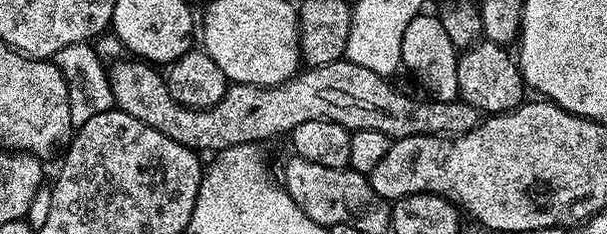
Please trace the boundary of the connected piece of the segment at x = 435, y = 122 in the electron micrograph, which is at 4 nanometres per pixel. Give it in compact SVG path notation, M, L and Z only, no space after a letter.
M127 60L124 66L119 66L114 71L110 71L110 83L112 86L112 95L115 97L114 105L118 109L123 110L129 116L133 116L137 120L141 120L141 124L149 124L149 128L157 128L157 132L161 132L161 136L169 136L169 140L177 140L177 144L181 144L185 148L196 152L204 152L203 150L212 150L212 152L218 152L221 150L228 150L234 146L240 146L241 144L264 144L270 138L275 138L278 134L283 136L290 135L293 128L297 128L297 124L305 124L308 120L329 120L333 124L341 124L346 130L364 130L370 128L373 132L385 132L385 136L389 136L391 139L404 138L405 136L417 136L418 134L438 134L440 136L454 136L457 134L464 134L472 130L474 126L478 126L481 121L481 112L477 108L473 108L468 102L462 100L456 100L453 102L436 102L434 100L428 100L423 98L410 98L407 94L402 94L399 90L394 90L390 86L388 79L384 75L377 72L369 72L369 68L361 68L361 64L353 64L346 60L340 60L333 64L325 64L324 66L313 66L304 69L302 72L295 75L294 78L290 78L288 82L282 82L276 86L250 86L249 84L241 84L240 82L228 85L225 96L221 96L221 100L217 104L213 104L209 110L194 110L188 106L182 106L177 104L177 100L173 100L169 96L169 88L167 87L166 77L162 73L158 74L158 69L155 69L152 65L146 64L141 60Z

